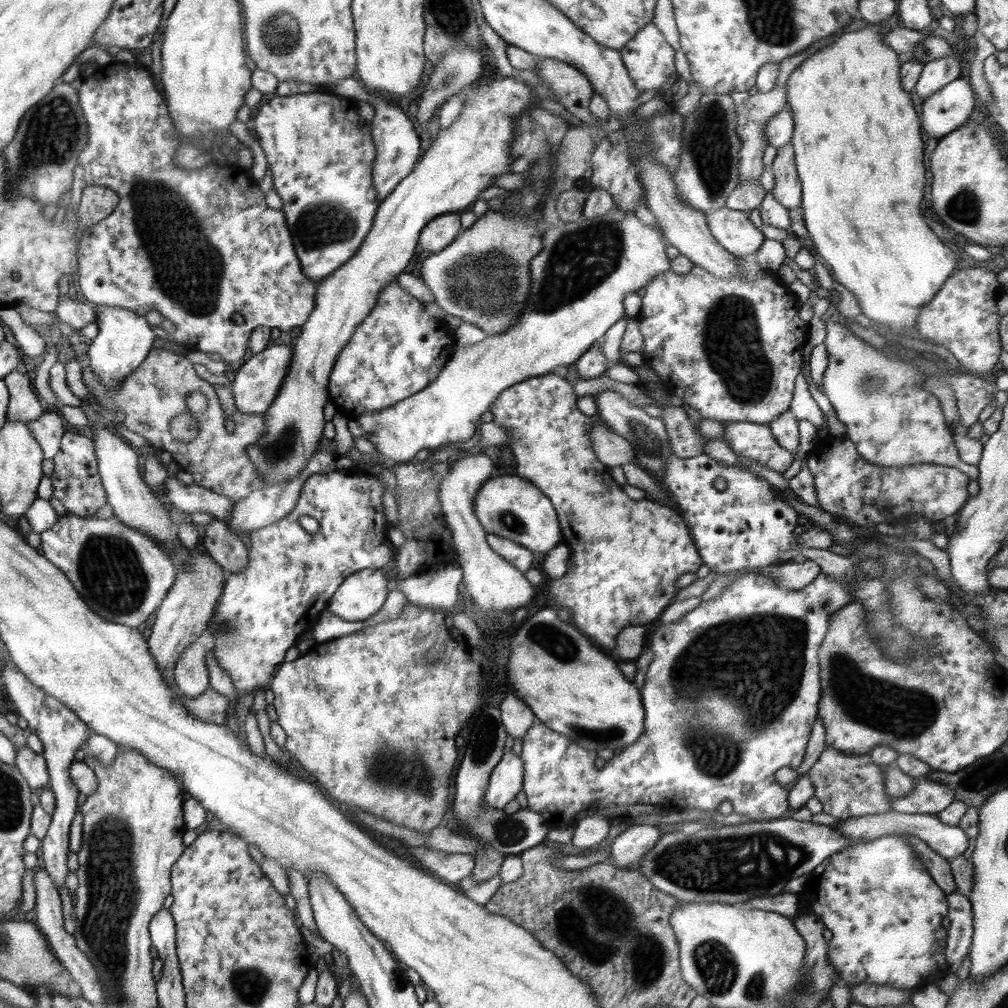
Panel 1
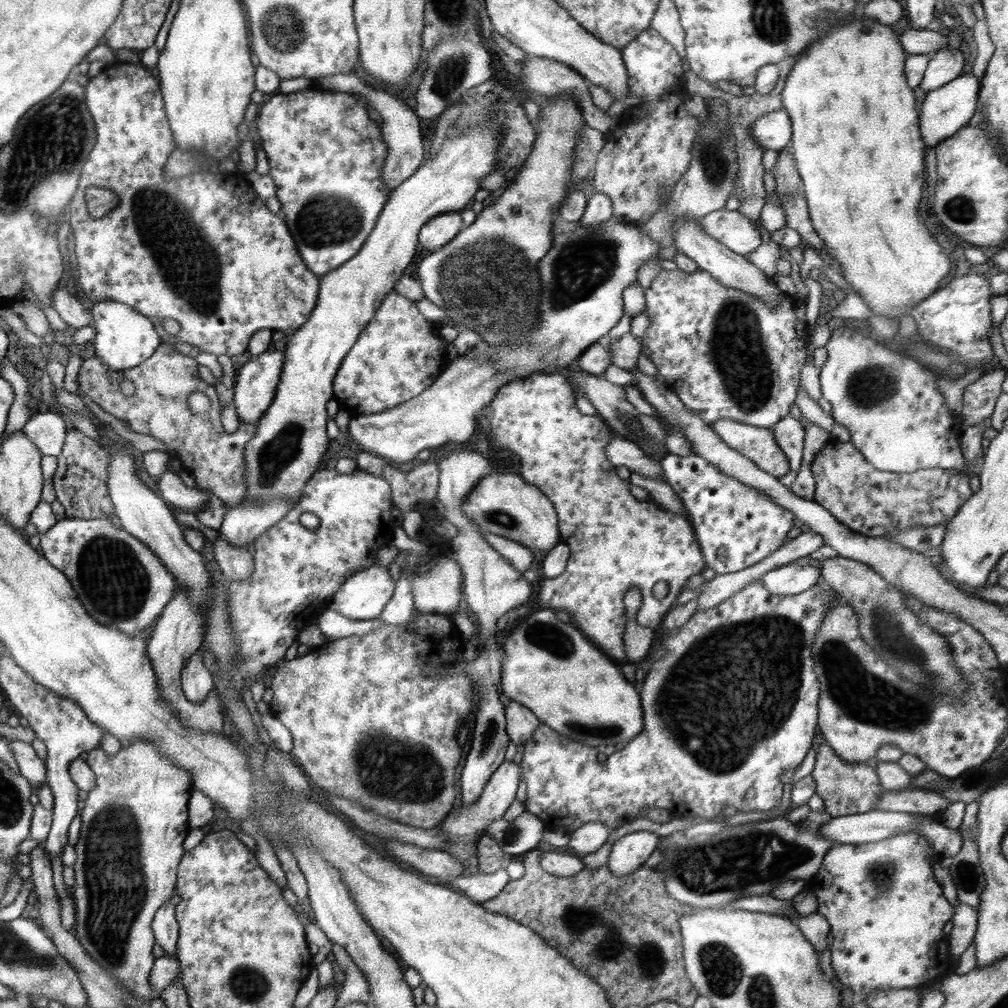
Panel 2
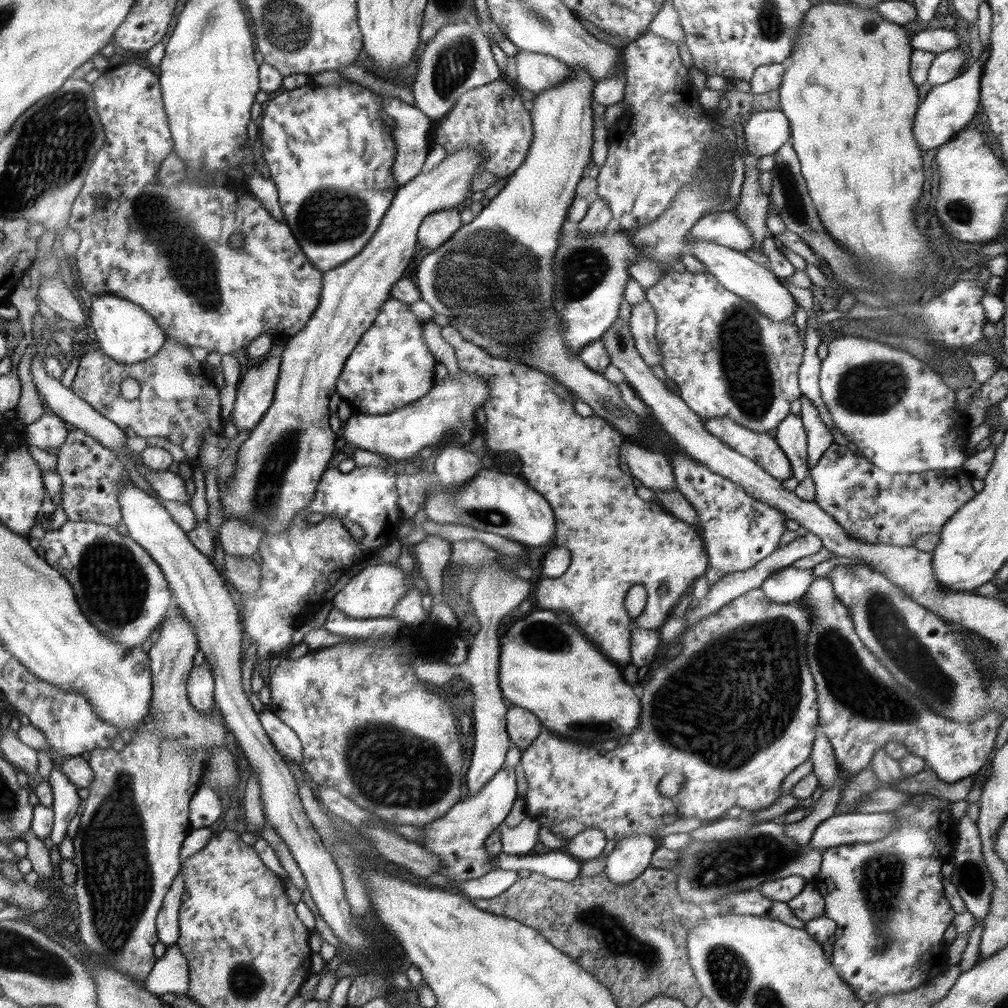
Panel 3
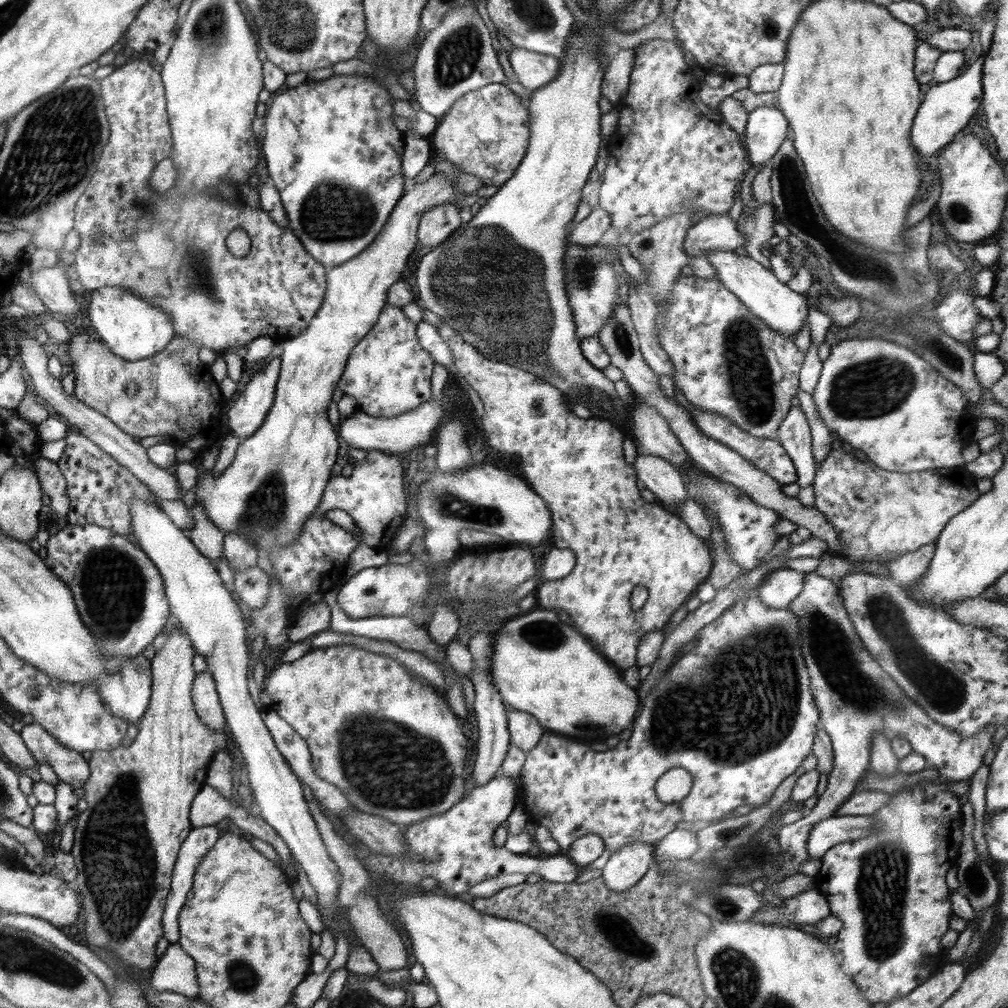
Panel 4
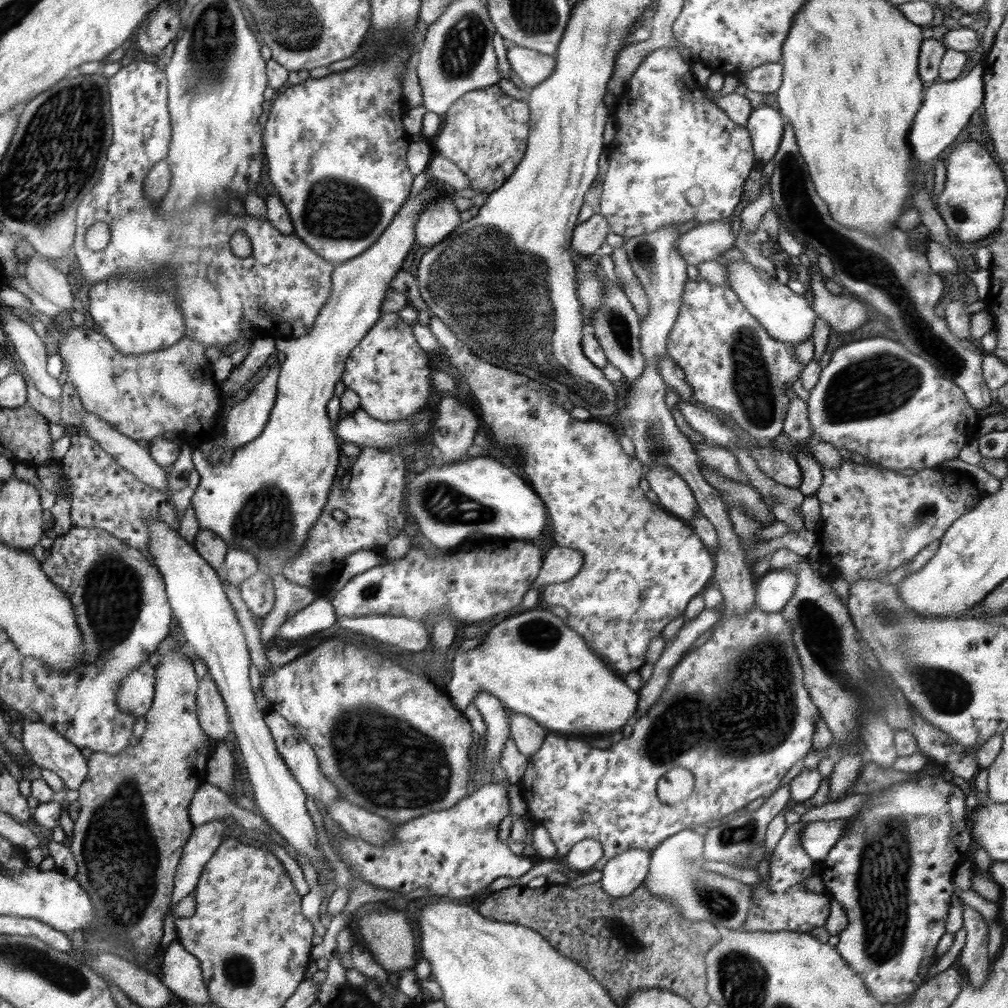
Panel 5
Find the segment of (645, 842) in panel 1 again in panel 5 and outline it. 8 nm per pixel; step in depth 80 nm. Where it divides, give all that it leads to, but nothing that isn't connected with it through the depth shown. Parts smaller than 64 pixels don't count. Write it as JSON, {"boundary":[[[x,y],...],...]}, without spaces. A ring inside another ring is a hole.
{"boundary":[[[629,848],[606,862],[600,879],[606,894],[622,898],[634,892],[648,876],[651,860],[650,850]]]}

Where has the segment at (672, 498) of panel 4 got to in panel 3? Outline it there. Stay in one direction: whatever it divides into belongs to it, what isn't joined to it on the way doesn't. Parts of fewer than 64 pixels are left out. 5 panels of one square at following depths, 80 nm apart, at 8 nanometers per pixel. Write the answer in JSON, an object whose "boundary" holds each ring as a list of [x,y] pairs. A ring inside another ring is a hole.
{"boundary":[[[628,439],[621,444],[619,462],[626,462],[633,478],[650,490],[677,490],[674,471],[669,456],[648,450]]]}

